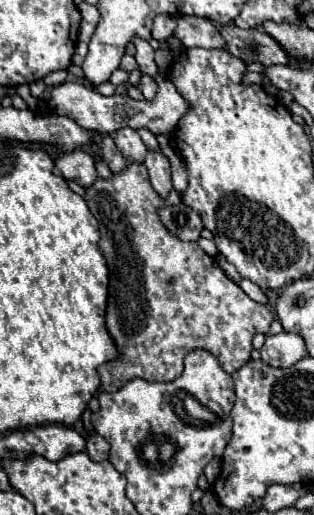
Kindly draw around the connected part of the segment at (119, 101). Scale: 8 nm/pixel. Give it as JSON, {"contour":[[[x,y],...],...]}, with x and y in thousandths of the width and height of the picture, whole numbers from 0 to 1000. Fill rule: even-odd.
{"contour":[[[427,70],[424,83],[433,91],[430,117],[452,144],[490,150],[503,161],[503,183],[484,198],[471,194],[420,194],[414,186],[325,186],[312,183],[299,171],[248,163],[248,159],[204,159],[185,163],[159,175],[159,210],[185,221],[185,225],[210,225],[223,233],[236,233],[248,245],[274,249],[274,252],[306,252],[325,260],[357,260],[395,245],[414,249],[471,249],[484,260],[541,260],[548,249],[567,245],[567,233],[599,217],[605,202],[592,202],[592,190],[573,186],[573,179],[554,171],[554,163],[541,163],[535,150],[503,144],[503,130],[490,115],[490,97],[471,82],[452,78],[443,70]]]}

